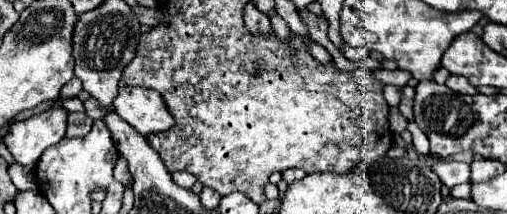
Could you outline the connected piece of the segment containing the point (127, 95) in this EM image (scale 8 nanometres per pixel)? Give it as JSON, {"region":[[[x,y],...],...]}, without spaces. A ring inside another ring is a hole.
{"region":[[[127,85],[119,89],[113,105],[117,109],[117,115],[133,129],[137,129],[137,133],[143,137],[169,131],[169,127],[175,125],[175,119],[157,89]]]}

